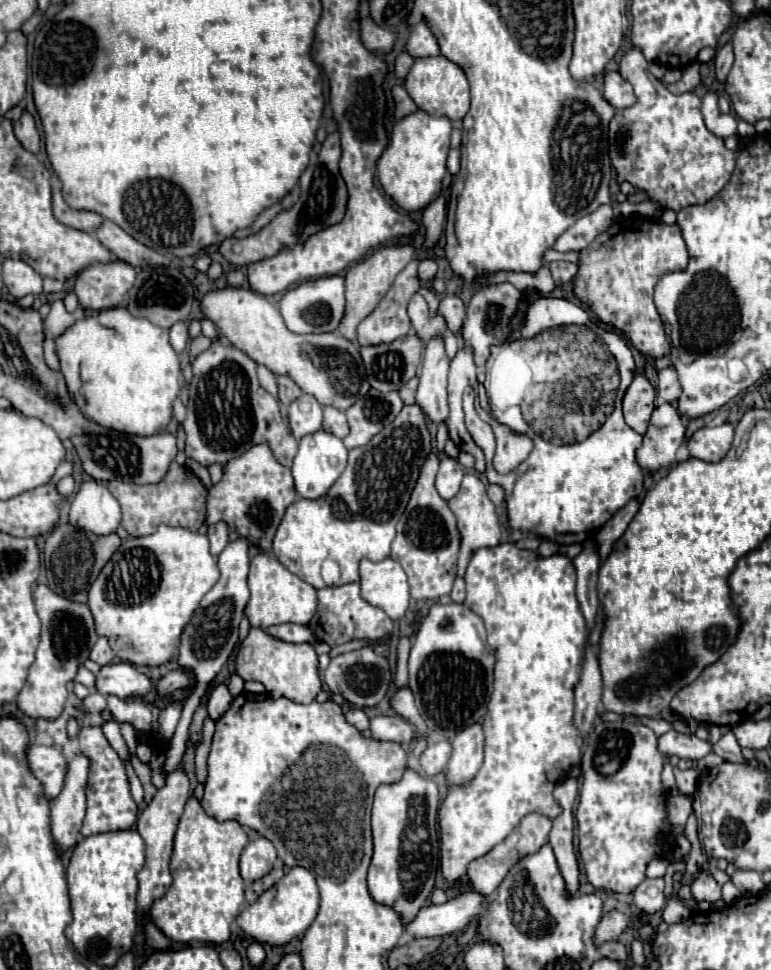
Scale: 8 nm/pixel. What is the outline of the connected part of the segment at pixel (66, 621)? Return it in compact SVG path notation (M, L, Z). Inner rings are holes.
M38 586L34 592L36 614L42 622L42 640L36 650L36 660L28 670L28 680L16 700L20 712L30 718L56 720L66 704L66 684L74 680L78 666L86 662L94 642L98 640L92 612L86 604L78 604L54 594L48 586Z

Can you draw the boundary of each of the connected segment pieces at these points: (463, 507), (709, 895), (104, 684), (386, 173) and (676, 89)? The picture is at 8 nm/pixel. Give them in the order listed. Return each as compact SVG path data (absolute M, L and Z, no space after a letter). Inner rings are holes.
M466 474L464 476L458 494L448 500L448 506L454 512L454 516L458 520L458 530L462 534L462 546L460 546L460 554L458 554L458 576L464 576L466 566L472 558L472 552L476 552L480 548L498 546L500 538L502 538L502 530L500 530L498 516L494 512L494 504L490 502L490 498L486 494L486 486L476 474Z
M700 872L690 888L696 900L720 900L720 884L706 872Z
M128 662L118 664L106 664L96 674L96 690L104 696L116 694L118 698L136 696L142 698L150 692L152 682L148 676L136 670L136 666Z
M422 110L402 118L394 130L386 152L378 160L378 180L384 192L408 214L426 208L442 190L446 158L450 150L452 124L444 116L430 116Z
M694 62L694 64L686 66L686 68L684 68L682 78L680 78L678 82L674 82L674 84L666 86L666 88L668 88L670 92L674 92L674 94L692 92L692 90L700 84L700 72L698 72L698 68L700 68L700 62Z

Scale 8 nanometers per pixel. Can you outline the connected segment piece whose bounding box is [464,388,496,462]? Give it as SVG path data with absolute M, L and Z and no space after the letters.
M468 388L464 392L464 412L466 412L466 426L468 426L468 432L472 434L474 442L484 450L486 454L486 462L492 462L492 456L494 456L494 448L496 448L496 438L494 438L494 432L490 428L490 424L486 424L476 408L474 408L474 390Z

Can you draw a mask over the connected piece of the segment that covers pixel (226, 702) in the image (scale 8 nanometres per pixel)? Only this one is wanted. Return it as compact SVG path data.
M218 684L214 688L214 692L210 694L210 720L216 720L220 718L220 714L224 714L224 710L230 708L230 702L232 702L232 696L228 692L228 688L224 684Z

